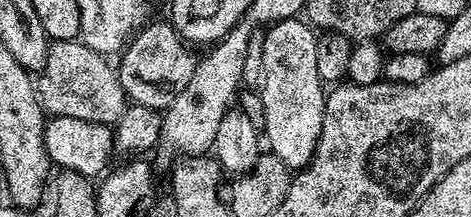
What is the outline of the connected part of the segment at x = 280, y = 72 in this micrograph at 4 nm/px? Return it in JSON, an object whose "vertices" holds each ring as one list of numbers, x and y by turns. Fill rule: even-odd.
{"vertices":[[293,17,274,23,263,32,264,44,260,47,260,89,258,95,265,109,265,127,262,130,266,147,290,169,308,166,314,157,314,149,318,145,318,137,322,133,322,117,326,84,318,73,318,35,303,18]]}

